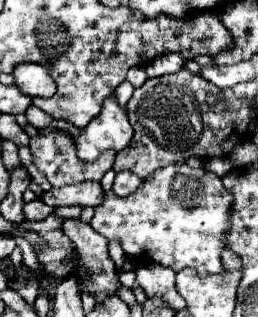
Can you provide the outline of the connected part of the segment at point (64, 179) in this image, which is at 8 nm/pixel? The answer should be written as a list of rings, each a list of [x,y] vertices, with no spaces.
[[[50,131],[50,133],[44,133],[40,137],[32,137],[30,149],[32,149],[34,165],[48,177],[52,187],[62,187],[62,185],[72,185],[72,183],[82,183],[82,181],[100,181],[104,177],[104,173],[112,167],[114,155],[116,155],[114,151],[106,151],[94,163],[84,163],[76,155],[74,141],[58,131]]]

